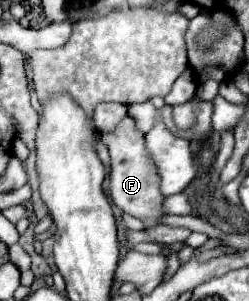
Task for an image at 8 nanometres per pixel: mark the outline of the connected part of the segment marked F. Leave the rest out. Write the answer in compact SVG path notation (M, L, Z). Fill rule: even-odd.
M125 116L111 132L101 134L101 142L107 146L111 156L111 200L123 212L139 218L145 224L145 230L159 224L165 216L163 202L165 196L159 190L159 178L155 166L149 166L149 159L145 147L145 134L135 128L135 120Z

